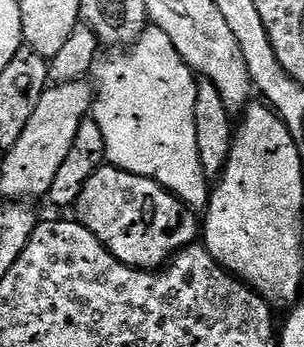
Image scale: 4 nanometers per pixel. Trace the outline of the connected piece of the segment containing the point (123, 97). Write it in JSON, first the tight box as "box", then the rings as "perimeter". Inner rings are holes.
{"box":[92,27,202,198],"perimeter":[[[153,27],[144,30],[138,41],[119,53],[122,53],[119,57],[110,57],[106,62],[103,60],[96,69],[98,81],[92,120],[104,134],[106,161],[116,169],[147,177],[157,185],[163,185],[176,197],[189,198],[190,176],[202,173],[196,151],[196,74],[186,66],[176,47],[172,47],[172,39],[168,39],[164,31]]]}

